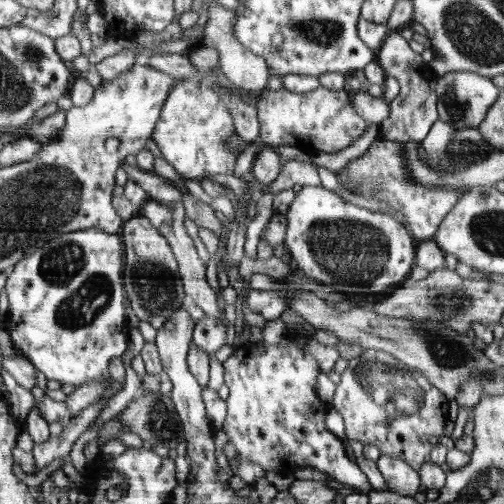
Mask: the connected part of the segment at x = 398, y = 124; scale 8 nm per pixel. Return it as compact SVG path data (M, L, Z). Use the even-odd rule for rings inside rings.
M398 29L387 32L380 50L376 53L376 60L387 77L394 77L400 83L400 94L389 104L391 114L380 125L382 138L400 144L409 141L421 143L439 120L439 105L435 92L438 76L430 69L429 63L422 60L421 54L412 50Z

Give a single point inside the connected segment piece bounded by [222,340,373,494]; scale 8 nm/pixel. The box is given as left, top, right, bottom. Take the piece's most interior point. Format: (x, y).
(274, 418)

